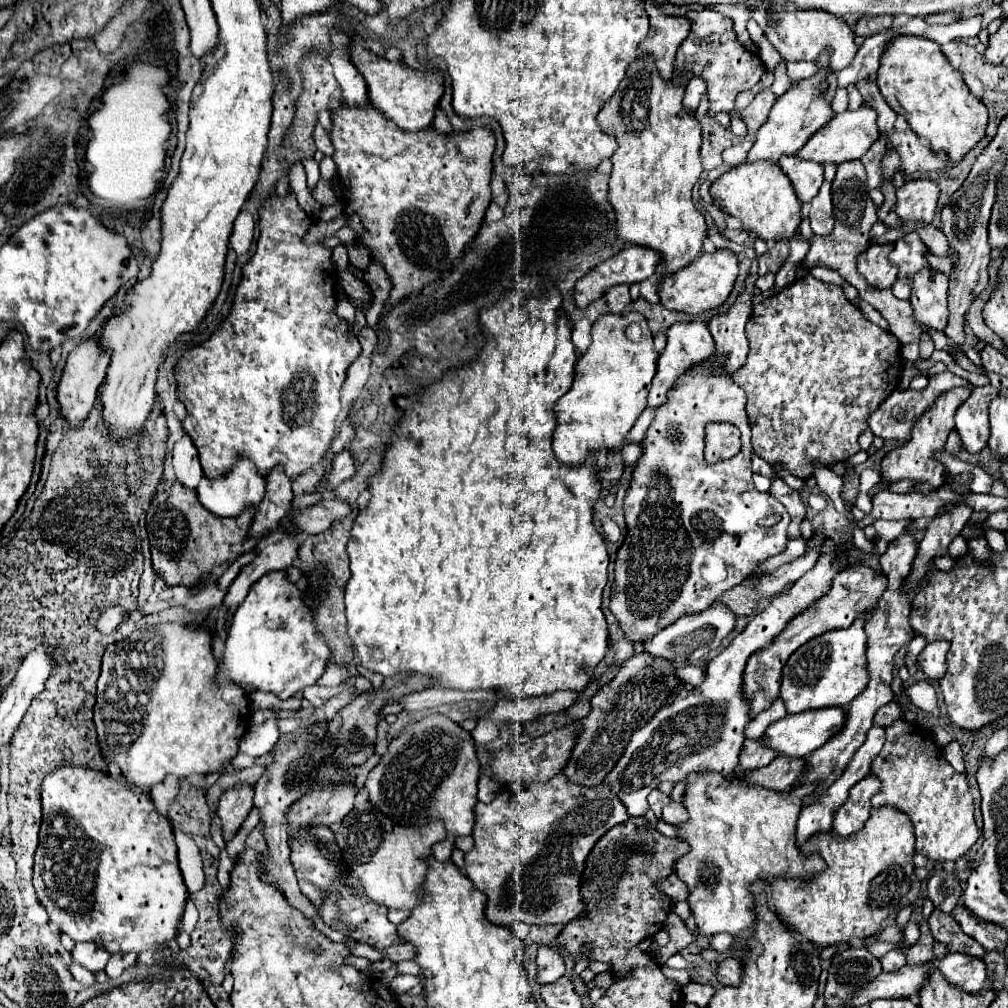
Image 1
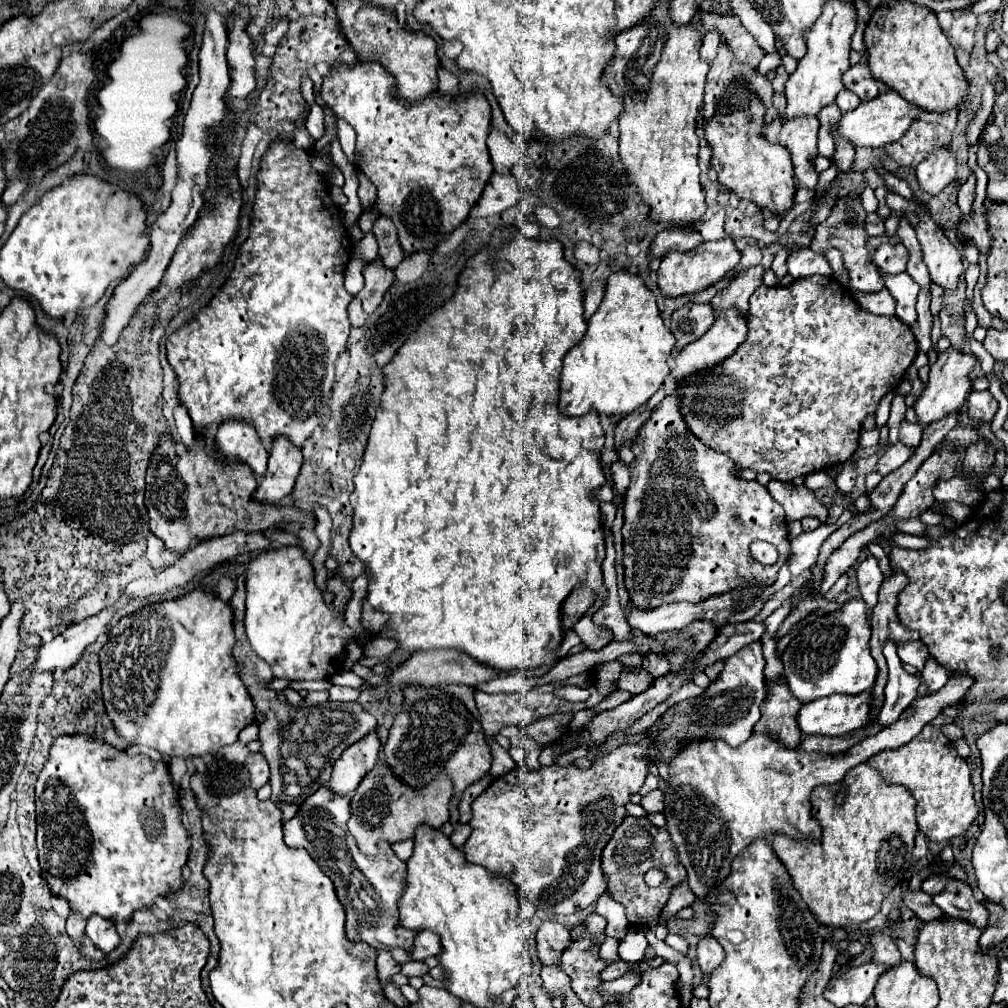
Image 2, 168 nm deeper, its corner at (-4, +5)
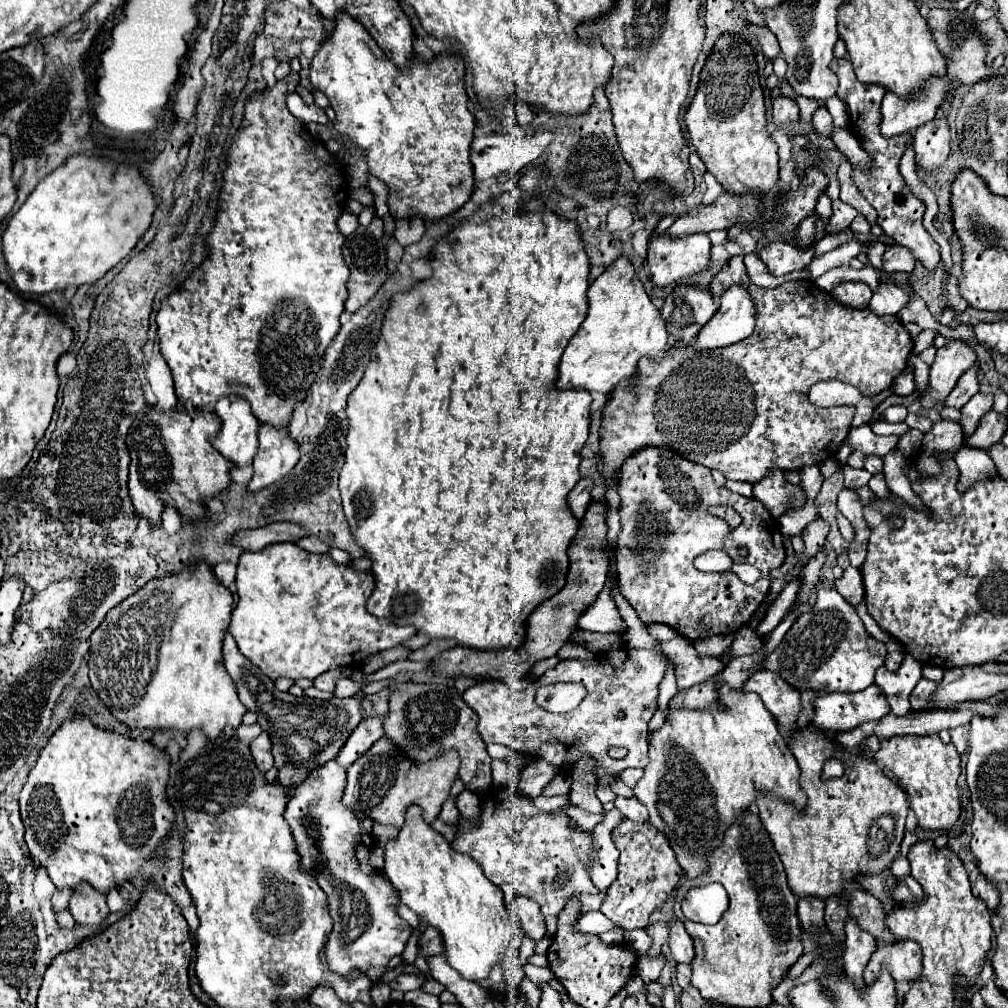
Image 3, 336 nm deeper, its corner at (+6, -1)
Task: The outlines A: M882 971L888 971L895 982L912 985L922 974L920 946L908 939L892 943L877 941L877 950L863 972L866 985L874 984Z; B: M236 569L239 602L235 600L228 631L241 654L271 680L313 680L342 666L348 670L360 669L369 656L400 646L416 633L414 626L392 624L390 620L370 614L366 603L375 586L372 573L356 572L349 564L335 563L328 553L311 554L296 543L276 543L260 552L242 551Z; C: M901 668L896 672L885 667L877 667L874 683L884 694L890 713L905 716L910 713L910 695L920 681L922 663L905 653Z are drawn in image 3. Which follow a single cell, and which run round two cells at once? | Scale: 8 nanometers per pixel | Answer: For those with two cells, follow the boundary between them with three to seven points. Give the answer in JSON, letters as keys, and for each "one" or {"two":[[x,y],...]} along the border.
{"A":"one","B":"one","C":"one"}

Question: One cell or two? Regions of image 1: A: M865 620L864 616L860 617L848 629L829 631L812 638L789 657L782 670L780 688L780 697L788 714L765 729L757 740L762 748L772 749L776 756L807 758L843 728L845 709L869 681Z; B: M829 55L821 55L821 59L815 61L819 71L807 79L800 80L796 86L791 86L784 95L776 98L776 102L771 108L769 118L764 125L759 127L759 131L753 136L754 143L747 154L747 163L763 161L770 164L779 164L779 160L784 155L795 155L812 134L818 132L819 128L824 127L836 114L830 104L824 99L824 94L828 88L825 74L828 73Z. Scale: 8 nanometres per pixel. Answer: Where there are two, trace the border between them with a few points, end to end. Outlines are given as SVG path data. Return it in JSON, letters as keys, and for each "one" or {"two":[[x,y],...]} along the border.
{"A":{"two":[[844,709],[842,707],[826,707],[788,714]]},"B":"one"}

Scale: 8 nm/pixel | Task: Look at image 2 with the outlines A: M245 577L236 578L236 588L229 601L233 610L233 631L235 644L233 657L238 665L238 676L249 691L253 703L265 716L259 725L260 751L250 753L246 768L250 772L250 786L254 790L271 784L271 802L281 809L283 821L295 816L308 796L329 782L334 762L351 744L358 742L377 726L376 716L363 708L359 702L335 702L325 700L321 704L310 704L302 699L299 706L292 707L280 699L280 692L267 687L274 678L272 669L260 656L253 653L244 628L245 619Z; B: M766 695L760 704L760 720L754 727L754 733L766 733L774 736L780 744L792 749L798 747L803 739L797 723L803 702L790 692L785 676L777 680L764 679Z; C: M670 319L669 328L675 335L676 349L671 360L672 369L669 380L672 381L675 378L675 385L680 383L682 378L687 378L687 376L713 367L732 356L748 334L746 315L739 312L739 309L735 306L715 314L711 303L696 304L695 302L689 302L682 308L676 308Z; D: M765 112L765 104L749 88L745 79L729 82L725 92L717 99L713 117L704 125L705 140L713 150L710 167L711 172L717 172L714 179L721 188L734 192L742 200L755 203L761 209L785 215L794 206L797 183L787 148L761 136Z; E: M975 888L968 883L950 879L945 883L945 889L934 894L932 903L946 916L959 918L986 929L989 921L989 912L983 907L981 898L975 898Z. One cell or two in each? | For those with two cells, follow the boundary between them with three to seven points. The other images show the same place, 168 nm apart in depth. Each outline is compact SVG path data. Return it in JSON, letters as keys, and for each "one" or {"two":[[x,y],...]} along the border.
{"A":{"two":[[260,750],[269,767],[269,782]]},"B":"one","C":{"two":[[715,314],[711,325],[698,339],[687,343],[675,351]]},"D":"one","E":"one"}

